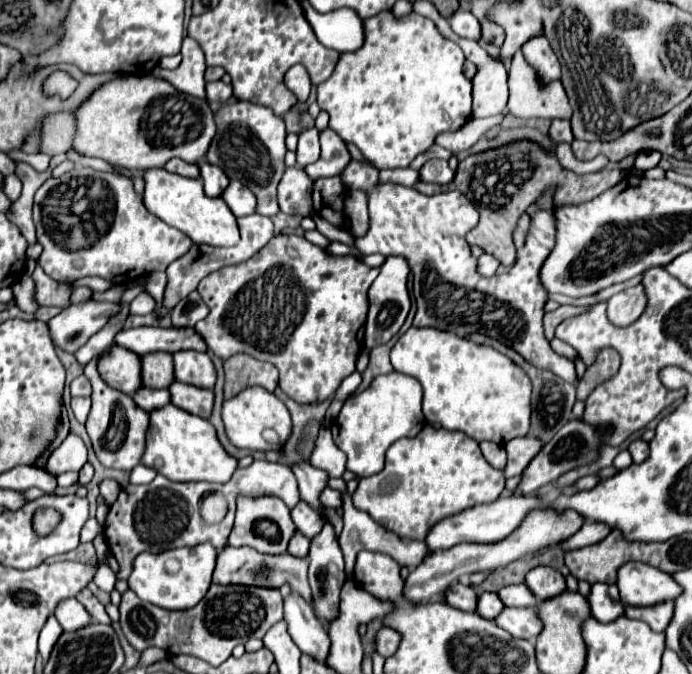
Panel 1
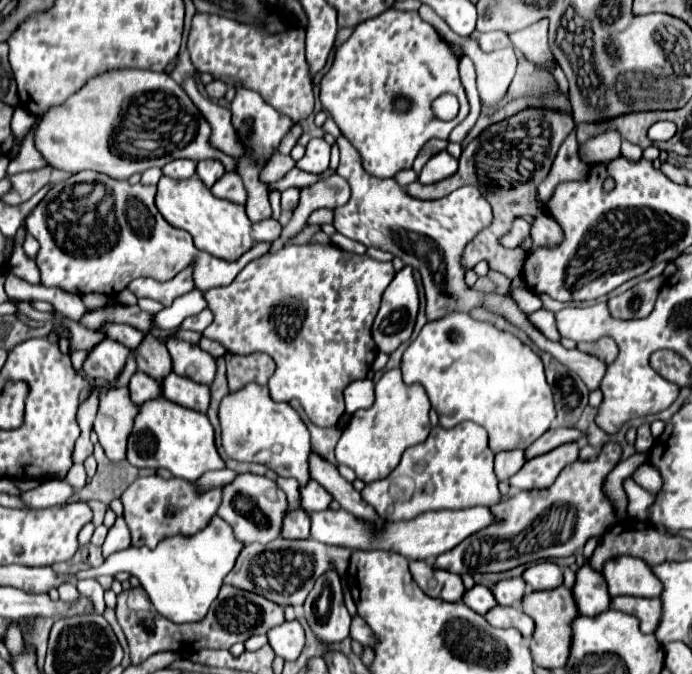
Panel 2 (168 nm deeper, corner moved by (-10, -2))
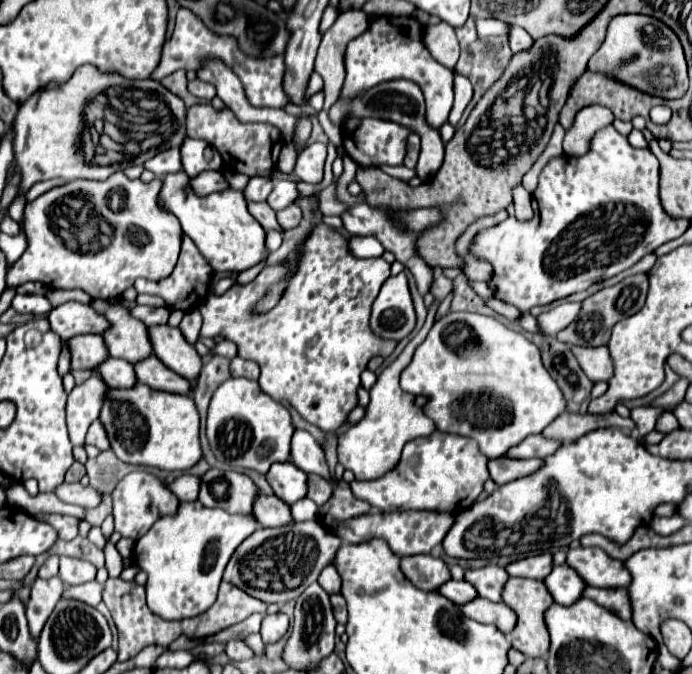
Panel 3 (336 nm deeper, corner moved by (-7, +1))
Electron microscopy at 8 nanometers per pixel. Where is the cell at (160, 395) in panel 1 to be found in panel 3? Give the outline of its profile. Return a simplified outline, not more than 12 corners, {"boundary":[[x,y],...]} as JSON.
{"boundary":[[107,358],[97,372],[111,388],[133,388],[135,368]]}

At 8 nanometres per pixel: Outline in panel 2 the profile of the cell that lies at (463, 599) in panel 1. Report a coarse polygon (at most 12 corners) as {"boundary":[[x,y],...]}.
{"boundary":[[410,561],[410,573],[424,593],[462,601],[460,575]]}

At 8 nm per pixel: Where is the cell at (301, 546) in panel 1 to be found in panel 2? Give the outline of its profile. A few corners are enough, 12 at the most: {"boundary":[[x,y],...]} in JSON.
{"boundary":[[288,507],[280,535],[306,539],[310,535],[308,513]]}

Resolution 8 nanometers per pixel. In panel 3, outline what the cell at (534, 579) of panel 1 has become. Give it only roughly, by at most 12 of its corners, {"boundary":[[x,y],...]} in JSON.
{"boundary":[[553,556],[523,558],[509,564],[515,578],[545,580],[553,570]]}

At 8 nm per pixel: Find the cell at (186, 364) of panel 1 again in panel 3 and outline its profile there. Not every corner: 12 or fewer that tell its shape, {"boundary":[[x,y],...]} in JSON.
{"boundary":[[149,328],[155,356],[187,380],[197,380],[201,356],[179,328]]}

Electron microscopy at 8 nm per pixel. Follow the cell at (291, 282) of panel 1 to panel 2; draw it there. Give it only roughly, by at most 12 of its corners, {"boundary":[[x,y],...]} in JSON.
{"boundary":[[290,245],[206,291],[204,337],[268,353],[318,427],[378,355],[392,263]]}

